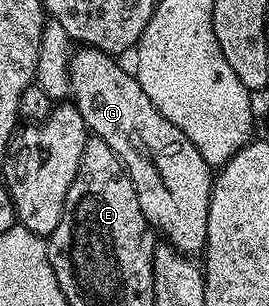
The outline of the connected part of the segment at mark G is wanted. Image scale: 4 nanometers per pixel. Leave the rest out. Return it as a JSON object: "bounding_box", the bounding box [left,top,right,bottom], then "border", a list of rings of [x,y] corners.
{"bounding_box":[69,48,215,255],"border":[[[75,48],[70,55],[69,96],[72,98],[72,103],[80,111],[87,130],[93,136],[104,139],[104,143],[108,143],[108,147],[112,147],[112,151],[116,151],[123,167],[126,168],[127,175],[136,187],[142,185],[142,145],[146,148],[146,153],[150,156],[151,163],[154,164],[154,173],[158,176],[154,185],[141,186],[140,189],[142,210],[147,223],[159,234],[162,232],[166,236],[163,238],[178,252],[187,255],[201,254],[206,248],[208,207],[210,206],[210,196],[214,190],[215,174],[212,172],[212,167],[206,162],[204,155],[200,155],[200,151],[196,151],[196,147],[190,142],[188,135],[184,135],[184,131],[180,131],[180,127],[168,123],[168,119],[164,119],[164,115],[160,115],[160,111],[156,111],[152,99],[148,99],[148,95],[144,95],[144,87],[140,87],[137,76],[131,70],[129,73],[124,66],[117,65],[114,61],[117,60],[111,54],[99,49]]]}

